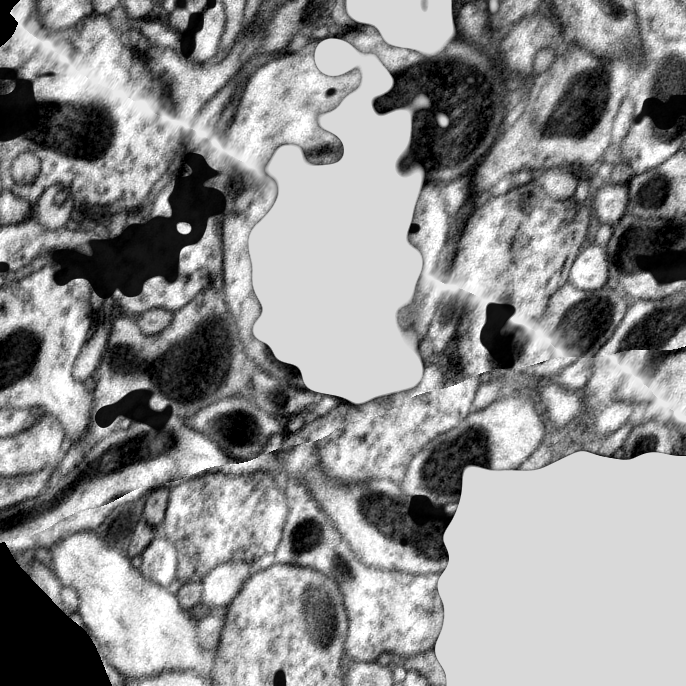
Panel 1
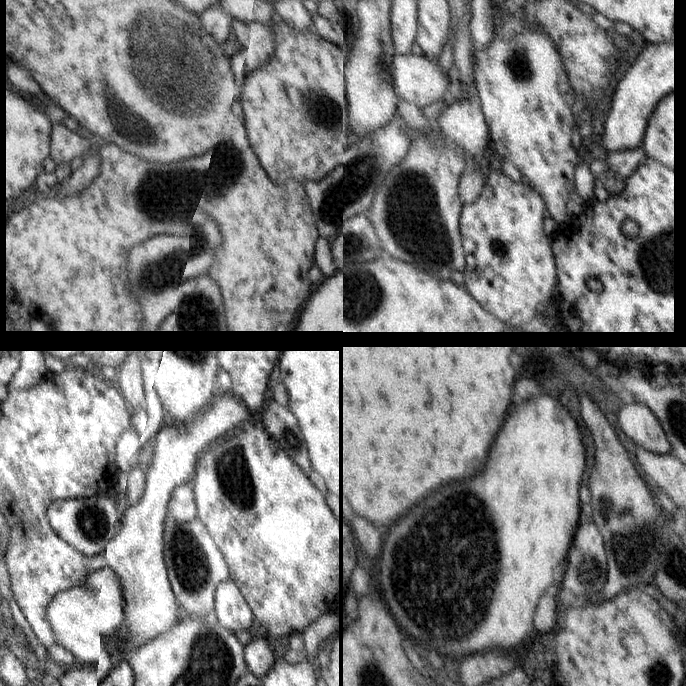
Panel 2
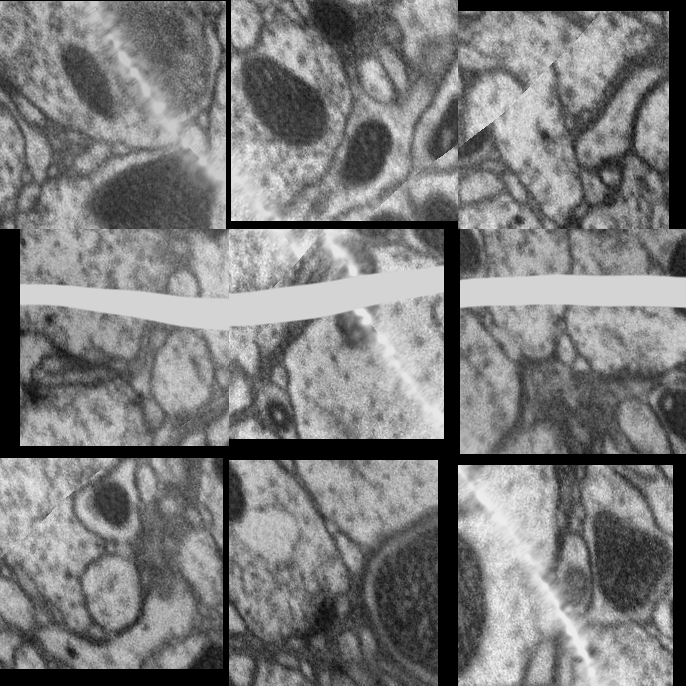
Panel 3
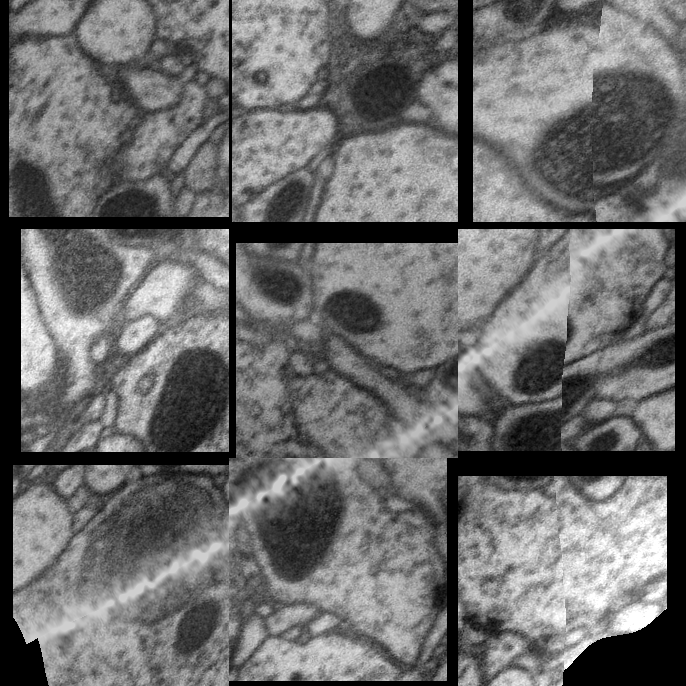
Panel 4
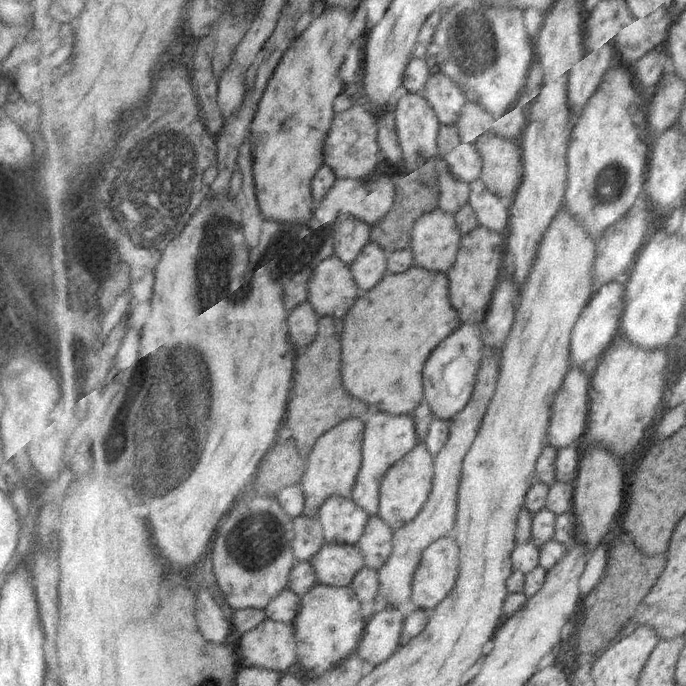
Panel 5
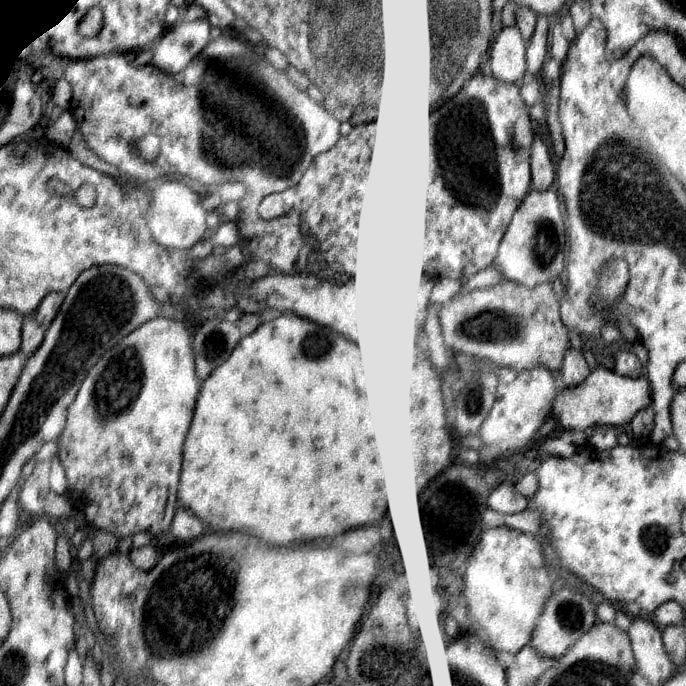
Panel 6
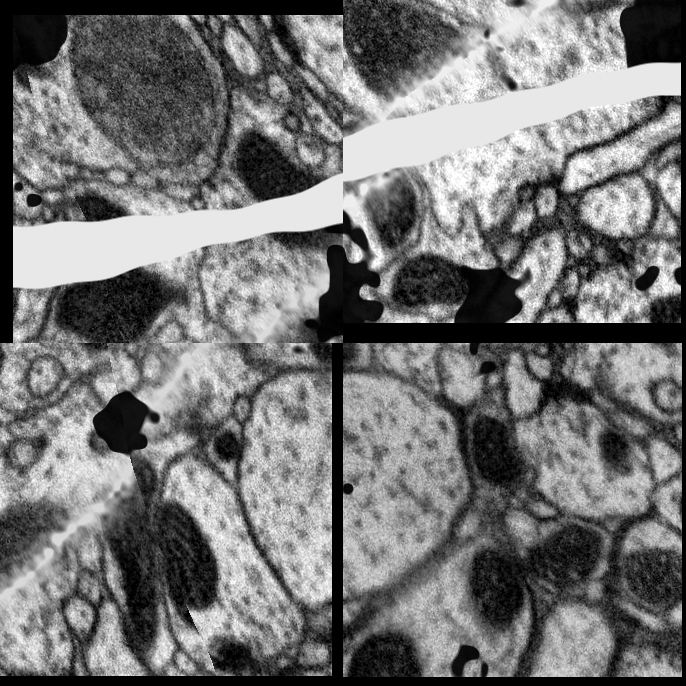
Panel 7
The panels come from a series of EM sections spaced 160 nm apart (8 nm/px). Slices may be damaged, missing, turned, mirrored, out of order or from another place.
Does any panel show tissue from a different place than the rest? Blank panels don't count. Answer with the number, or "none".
5

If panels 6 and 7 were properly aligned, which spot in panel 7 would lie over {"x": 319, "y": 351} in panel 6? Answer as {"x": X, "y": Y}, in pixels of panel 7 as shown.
{"x": 317, "y": 383}

